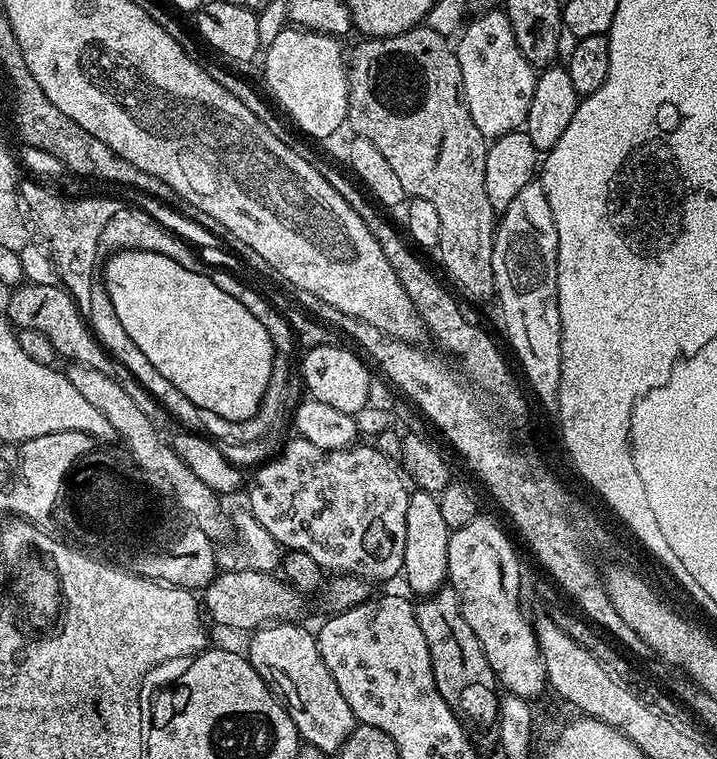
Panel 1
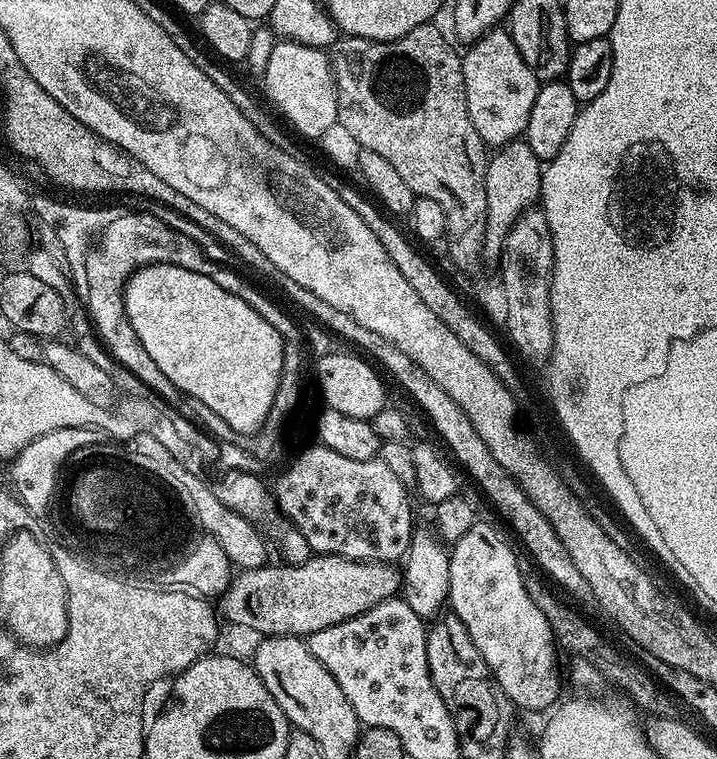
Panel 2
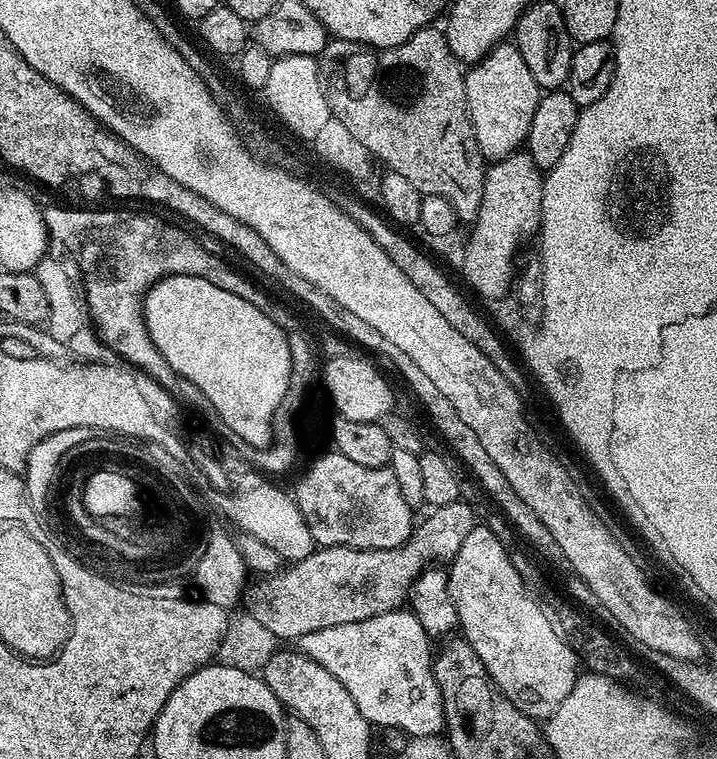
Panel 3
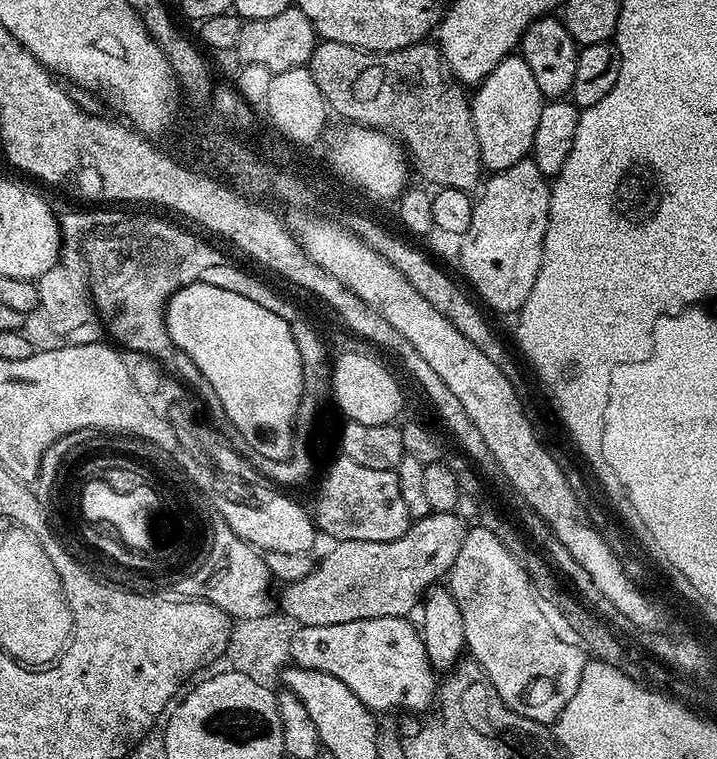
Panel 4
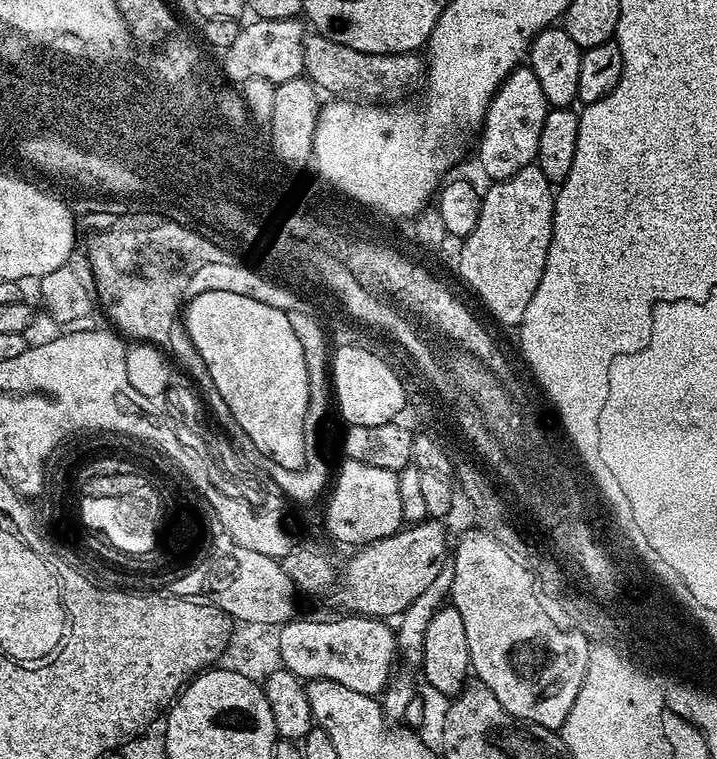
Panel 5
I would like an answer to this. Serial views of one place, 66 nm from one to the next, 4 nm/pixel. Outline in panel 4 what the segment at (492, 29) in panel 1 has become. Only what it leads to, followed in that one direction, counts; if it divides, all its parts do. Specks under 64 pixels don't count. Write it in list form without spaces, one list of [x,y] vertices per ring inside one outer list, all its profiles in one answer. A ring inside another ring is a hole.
[[[513,54],[498,62],[473,92],[476,93],[470,96],[472,129],[478,138],[481,165],[493,173],[514,166],[514,162],[529,159],[546,97],[538,90],[538,82],[534,82],[534,74],[530,74],[530,66],[526,66],[524,57]]]

